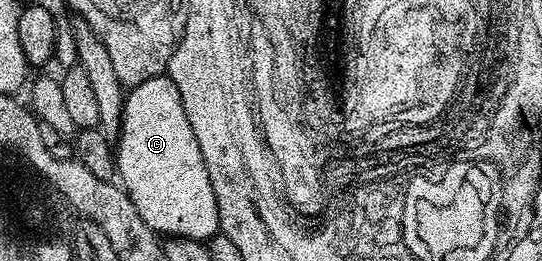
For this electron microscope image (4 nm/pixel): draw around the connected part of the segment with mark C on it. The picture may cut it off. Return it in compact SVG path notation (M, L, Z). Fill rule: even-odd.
M168 74L147 78L147 82L139 82L128 89L123 106L121 130L115 141L115 159L120 187L125 189L135 210L139 210L139 218L147 222L152 232L165 238L186 236L202 242L218 235L221 223L215 202L215 190L211 186L211 178L207 174L207 166L199 150L195 130L191 130L191 122L187 122L183 98L179 98L179 89L175 87L175 82L171 82Z

